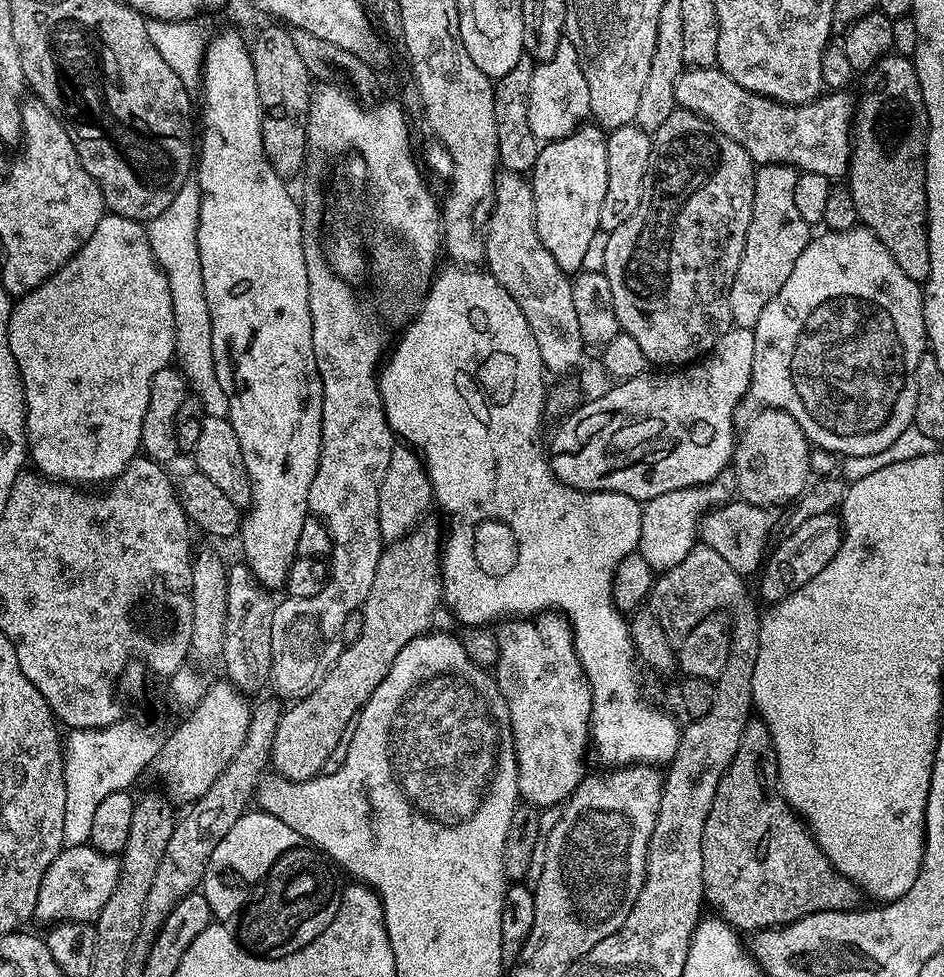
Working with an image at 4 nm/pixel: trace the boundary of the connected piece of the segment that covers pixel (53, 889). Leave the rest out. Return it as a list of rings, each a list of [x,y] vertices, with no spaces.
[[[89,843],[65,847],[46,870],[38,894],[35,919],[41,920],[44,926],[66,920],[92,924],[98,914],[102,914],[102,906],[106,906],[110,894],[114,894],[119,877],[120,861],[117,857],[104,855]]]

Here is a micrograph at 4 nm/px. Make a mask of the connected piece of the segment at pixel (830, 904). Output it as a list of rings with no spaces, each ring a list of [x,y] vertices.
[[[749,722],[744,728],[742,742],[738,746],[738,752],[730,762],[727,770],[722,774],[722,780],[718,782],[718,790],[714,794],[714,806],[710,806],[710,814],[704,823],[702,830],[702,882],[704,883],[704,899],[707,907],[712,907],[719,919],[725,920],[733,928],[744,934],[755,934],[764,928],[781,928],[783,924],[792,924],[798,918],[818,914],[819,912],[846,912],[857,907],[862,899],[862,893],[856,885],[851,884],[845,876],[836,869],[826,858],[826,854],[818,846],[818,842],[812,837],[807,824],[800,819],[800,815],[784,801],[784,795],[780,793],[780,777],[776,765],[776,747],[772,745],[772,739],[768,733],[768,727],[762,722]]]

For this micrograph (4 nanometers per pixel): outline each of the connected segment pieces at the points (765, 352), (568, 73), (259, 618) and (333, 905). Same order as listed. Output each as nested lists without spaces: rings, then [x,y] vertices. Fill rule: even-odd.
[[[857,226],[841,232],[824,230],[821,233],[817,240],[816,237],[809,239],[806,250],[802,250],[802,254],[798,254],[798,262],[794,262],[790,278],[786,278],[782,290],[778,290],[778,294],[774,294],[774,298],[766,302],[766,310],[762,310],[762,318],[758,318],[754,329],[752,381],[748,387],[747,397],[740,401],[739,411],[751,413],[753,409],[777,408],[790,414],[790,418],[794,418],[794,422],[802,426],[809,445],[816,447],[817,444],[824,452],[837,452],[840,458],[874,455],[886,450],[904,430],[914,424],[916,419],[914,374],[918,370],[918,358],[926,355],[928,343],[924,325],[924,293],[917,281],[902,274],[902,266],[894,262],[890,250],[886,250],[886,246],[882,246],[882,242],[868,228]]]
[[[567,38],[558,42],[554,58],[536,64],[534,78],[530,81],[530,130],[534,130],[537,141],[561,140],[566,138],[590,116],[590,86],[582,74],[578,50]]]
[[[229,563],[228,585],[226,586],[226,630],[224,631],[224,646],[220,651],[219,659],[224,660],[224,672],[229,684],[233,684],[239,692],[253,694],[267,689],[270,684],[270,629],[274,627],[274,610],[277,601],[272,600],[273,593],[264,588],[254,578],[247,564]]]
[[[297,846],[280,855],[267,876],[264,877],[258,895],[243,909],[242,915],[239,917],[241,920],[238,939],[241,945],[254,956],[271,958],[294,954],[305,948],[310,942],[314,942],[314,938],[318,938],[318,934],[322,934],[326,930],[326,926],[330,926],[330,922],[334,922],[334,914],[338,914],[340,892],[338,887],[336,888],[335,878],[332,877],[331,867],[333,868],[333,865],[328,857],[312,846]]]

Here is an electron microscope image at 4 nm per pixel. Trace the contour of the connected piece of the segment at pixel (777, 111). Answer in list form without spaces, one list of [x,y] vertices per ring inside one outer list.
[[[685,67],[674,82],[674,98],[677,105],[708,120],[726,138],[738,142],[750,154],[752,163],[789,164],[800,172],[813,172],[829,178],[843,177],[848,171],[850,155],[850,129],[854,124],[854,100],[844,90],[832,90],[821,94],[808,104],[784,104],[780,100],[771,100],[768,96],[759,96],[756,92],[746,90],[746,86],[738,86],[734,78],[730,78],[719,68]]]

